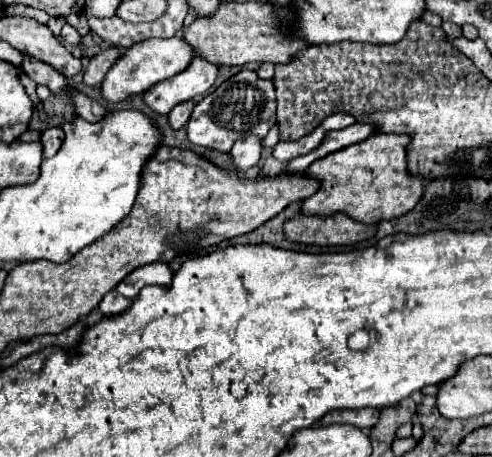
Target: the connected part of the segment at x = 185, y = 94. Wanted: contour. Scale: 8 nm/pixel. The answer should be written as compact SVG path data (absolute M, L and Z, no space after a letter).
M192 59L192 63L182 73L154 85L154 89L146 91L142 99L156 113L168 115L170 109L180 101L206 95L208 89L214 85L218 73L220 73L218 65L204 59Z

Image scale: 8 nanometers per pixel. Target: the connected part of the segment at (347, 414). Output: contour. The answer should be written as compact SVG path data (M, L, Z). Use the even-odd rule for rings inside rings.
M366 407L366 409L340 409L340 411L330 411L322 417L322 425L330 423L350 423L356 425L364 431L372 429L380 419L380 411Z

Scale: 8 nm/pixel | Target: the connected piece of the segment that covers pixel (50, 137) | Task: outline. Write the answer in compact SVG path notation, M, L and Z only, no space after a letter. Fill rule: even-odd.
M48 127L42 133L42 139L40 141L44 145L44 157L52 157L60 149L60 145L64 141L64 131L60 127Z

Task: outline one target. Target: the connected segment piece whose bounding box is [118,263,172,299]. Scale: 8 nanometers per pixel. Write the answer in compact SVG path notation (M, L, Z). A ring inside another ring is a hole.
M150 263L142 265L142 269L134 269L134 273L130 273L130 277L122 281L122 285L118 285L118 293L128 299L136 299L146 285L168 287L170 281L172 281L172 269L166 263Z

